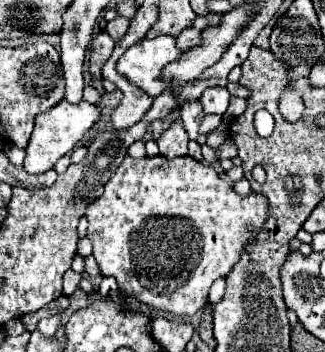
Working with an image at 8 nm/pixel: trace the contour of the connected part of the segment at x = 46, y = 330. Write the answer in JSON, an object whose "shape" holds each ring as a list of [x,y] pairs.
{"shape":[[[57,316],[43,318],[43,320],[39,320],[39,324],[37,324],[37,330],[39,330],[43,336],[53,336],[57,328],[59,328],[59,318],[57,318]]]}

